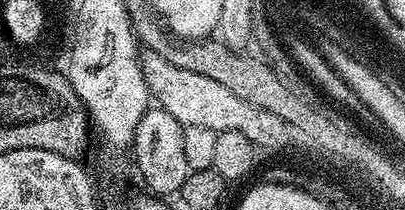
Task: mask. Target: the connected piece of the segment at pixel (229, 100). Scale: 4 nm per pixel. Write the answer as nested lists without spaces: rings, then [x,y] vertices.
[[[144,50],[140,54],[140,67],[150,96],[183,126],[202,125],[207,129],[220,131],[242,131],[256,127],[263,140],[268,135],[262,128],[274,127],[274,120],[268,118],[259,107],[251,106],[247,100],[237,97],[232,90],[225,88],[219,81],[192,73],[165,61],[159,54]]]

